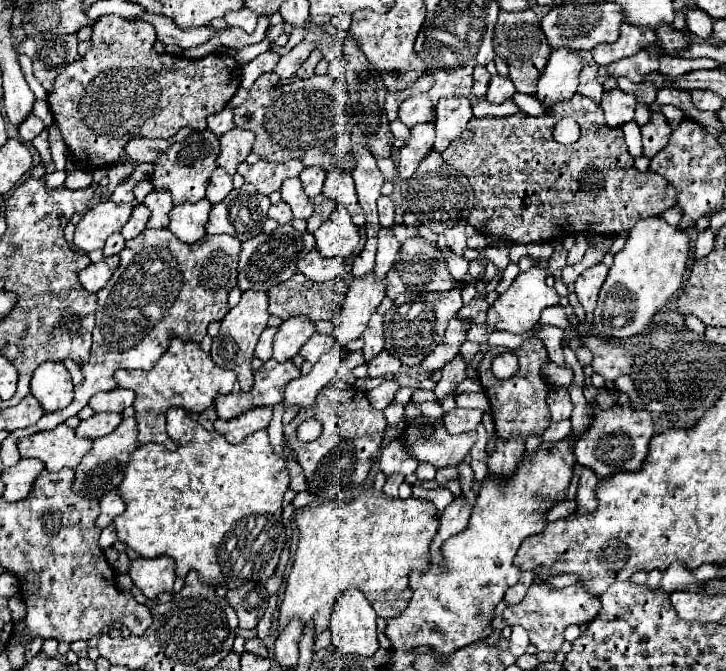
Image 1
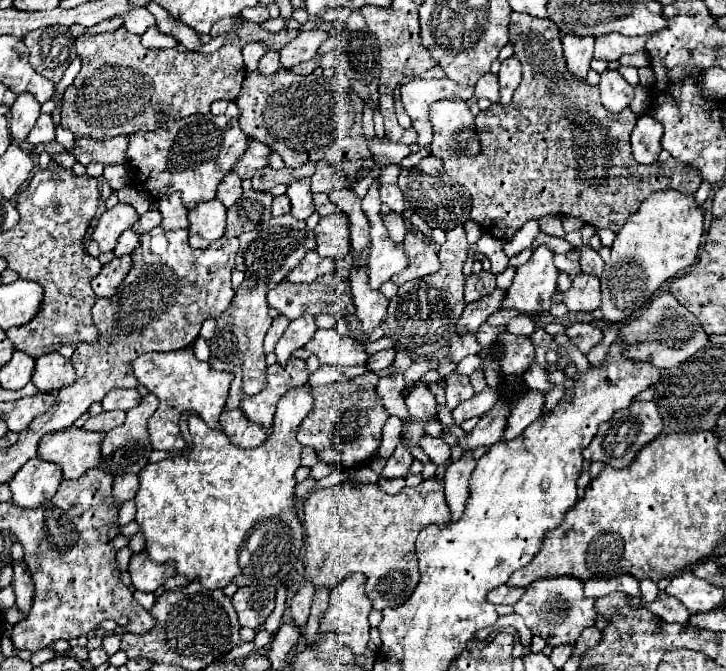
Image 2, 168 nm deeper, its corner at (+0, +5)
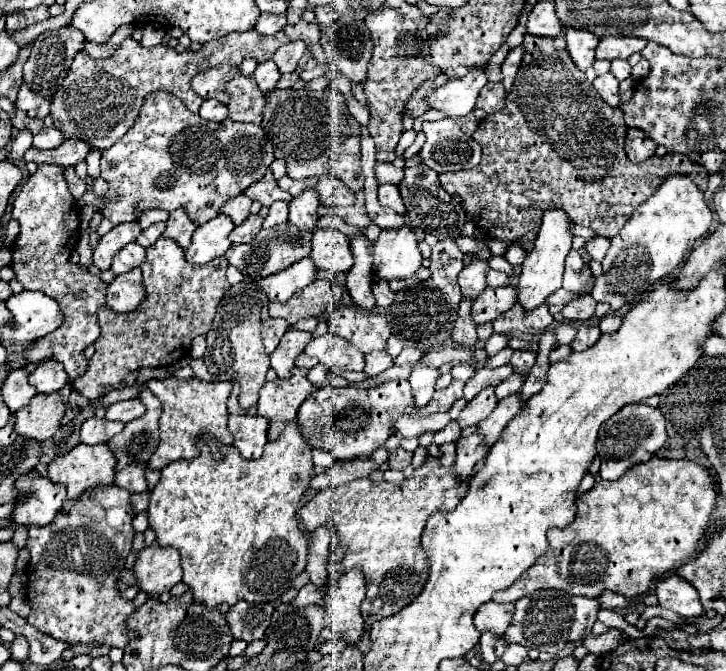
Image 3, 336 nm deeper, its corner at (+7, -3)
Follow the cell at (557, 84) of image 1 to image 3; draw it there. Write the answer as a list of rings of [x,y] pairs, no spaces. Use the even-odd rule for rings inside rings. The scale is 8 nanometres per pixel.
[[[567,28],[565,40],[567,40],[567,52],[571,54],[573,62],[577,64],[579,70],[585,72],[595,60],[595,48],[599,44],[599,36],[593,36],[587,30]]]

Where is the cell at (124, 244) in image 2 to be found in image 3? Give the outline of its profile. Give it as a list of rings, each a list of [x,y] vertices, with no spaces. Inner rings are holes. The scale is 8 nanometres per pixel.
[[[131,242],[131,244],[127,244],[125,248],[121,248],[119,254],[113,258],[111,270],[113,270],[115,274],[125,274],[125,272],[141,266],[143,260],[145,260],[145,248],[141,248],[139,244]]]

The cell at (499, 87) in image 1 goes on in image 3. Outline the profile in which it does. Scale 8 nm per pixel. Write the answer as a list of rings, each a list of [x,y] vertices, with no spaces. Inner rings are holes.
[[[519,44],[517,48],[513,48],[513,50],[509,52],[509,56],[505,58],[505,62],[503,62],[503,66],[501,66],[501,70],[503,70],[503,86],[505,86],[505,90],[511,90],[511,86],[513,86],[513,80],[515,80],[515,74],[517,74],[517,70],[519,70],[523,52],[525,52],[525,48]]]

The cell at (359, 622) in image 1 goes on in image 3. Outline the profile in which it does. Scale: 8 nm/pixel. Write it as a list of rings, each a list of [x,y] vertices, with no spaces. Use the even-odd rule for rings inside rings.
[[[359,568],[343,572],[341,578],[329,588],[325,596],[327,626],[337,630],[349,646],[355,646],[363,634],[363,618],[359,612],[363,600],[365,600],[365,578]]]

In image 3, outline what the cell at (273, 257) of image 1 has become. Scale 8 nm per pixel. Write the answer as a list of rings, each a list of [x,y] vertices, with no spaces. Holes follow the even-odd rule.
[[[285,222],[285,224],[279,224],[275,228],[263,228],[259,234],[257,234],[257,240],[249,242],[249,244],[239,244],[239,246],[231,246],[225,254],[227,262],[237,266],[245,280],[259,280],[259,278],[265,278],[265,276],[271,276],[275,272],[281,272],[285,268],[289,268],[291,264],[299,262],[301,258],[309,256],[311,252],[311,232],[301,232],[297,230],[293,224]]]

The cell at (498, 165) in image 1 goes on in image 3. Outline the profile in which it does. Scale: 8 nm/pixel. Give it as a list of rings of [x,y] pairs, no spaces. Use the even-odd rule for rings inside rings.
[[[525,36],[525,56],[517,72],[513,88],[507,94],[505,106],[497,114],[489,114],[479,122],[473,138],[483,148],[483,160],[473,170],[439,174],[441,186],[449,194],[459,194],[465,200],[467,216],[487,238],[515,242],[529,232],[537,232],[545,210],[557,208],[571,216],[575,224],[593,228],[599,236],[613,238],[629,220],[633,210],[649,198],[669,174],[687,174],[703,192],[707,190],[709,172],[701,164],[693,164],[687,156],[665,154],[657,162],[631,164],[625,154],[625,120],[619,108],[609,108],[597,96],[593,84],[573,64],[565,48],[565,38]]]

